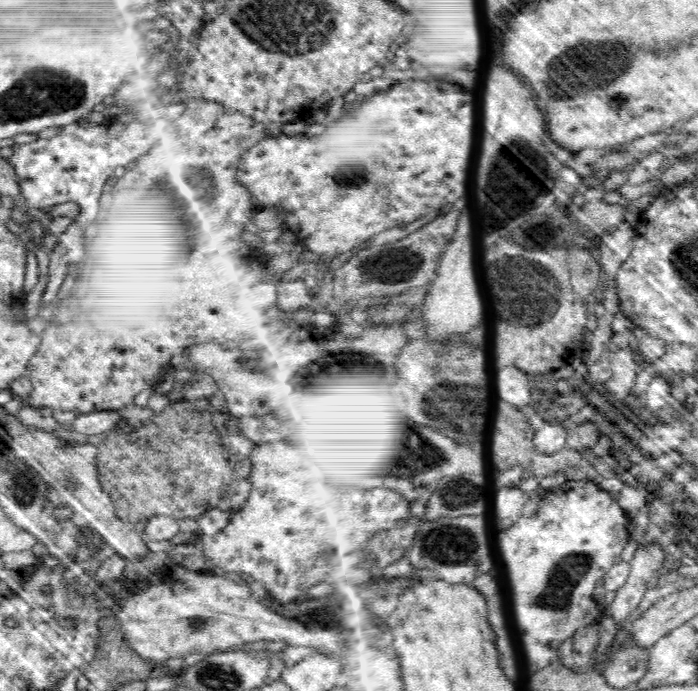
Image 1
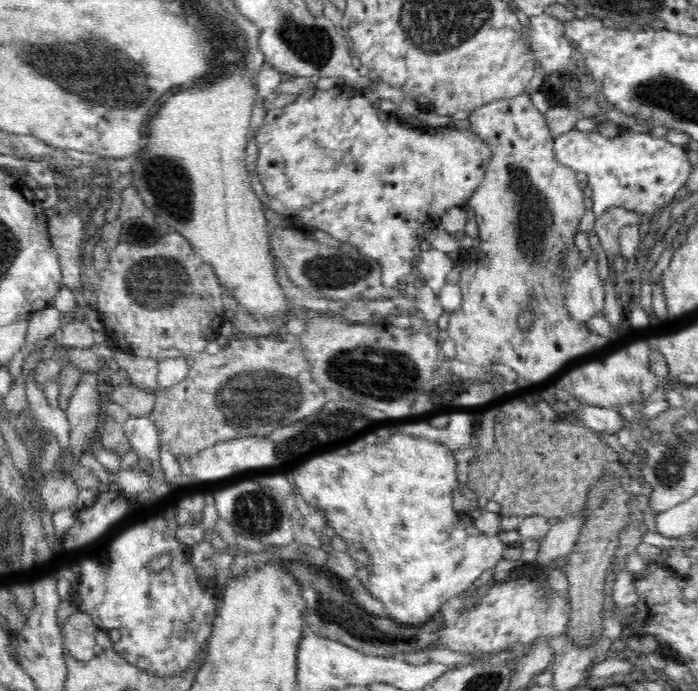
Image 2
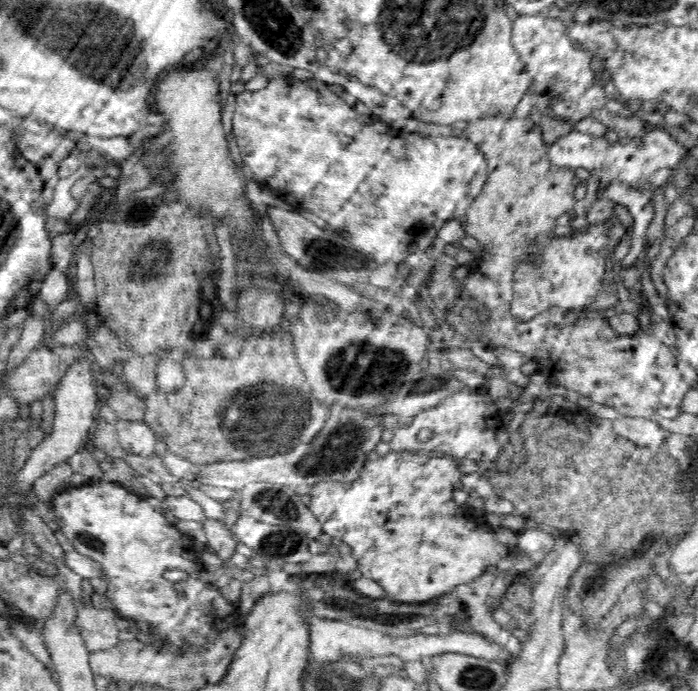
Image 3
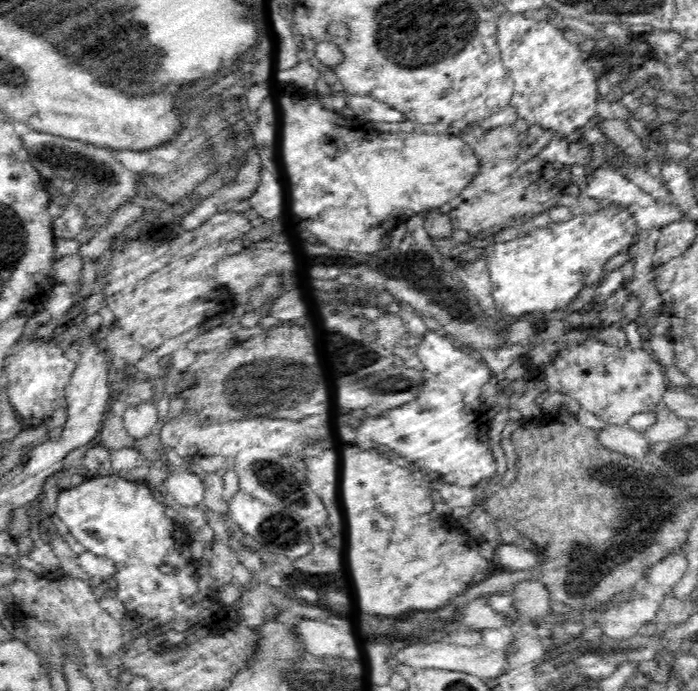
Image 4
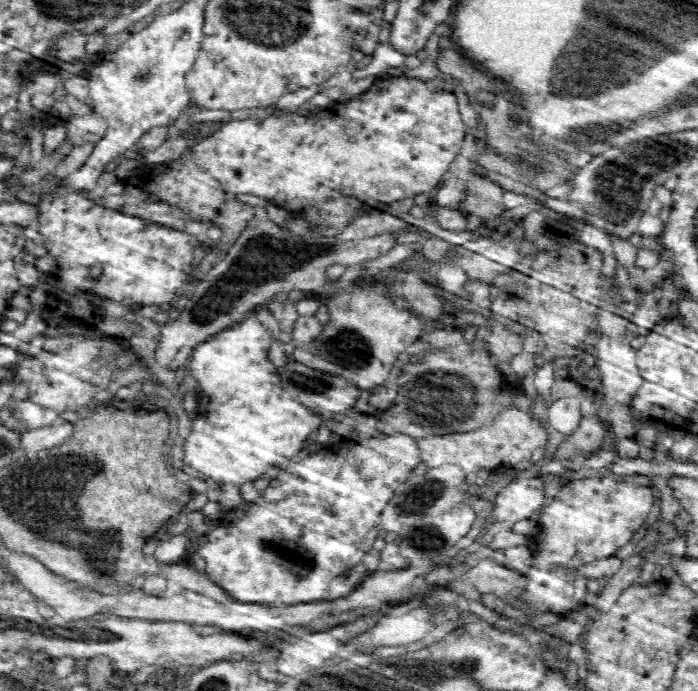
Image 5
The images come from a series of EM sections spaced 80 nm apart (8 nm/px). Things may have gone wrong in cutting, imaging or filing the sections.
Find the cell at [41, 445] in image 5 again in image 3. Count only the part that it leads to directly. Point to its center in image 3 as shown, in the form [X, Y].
[646, 432]

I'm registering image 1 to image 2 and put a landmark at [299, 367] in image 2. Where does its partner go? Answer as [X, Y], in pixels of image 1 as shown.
[418, 371]

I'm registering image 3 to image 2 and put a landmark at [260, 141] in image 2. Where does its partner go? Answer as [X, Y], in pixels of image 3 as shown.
[238, 119]

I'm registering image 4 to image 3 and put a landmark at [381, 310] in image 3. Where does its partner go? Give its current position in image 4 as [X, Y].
[356, 306]

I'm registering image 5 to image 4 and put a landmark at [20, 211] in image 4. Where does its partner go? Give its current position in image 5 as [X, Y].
[693, 209]

